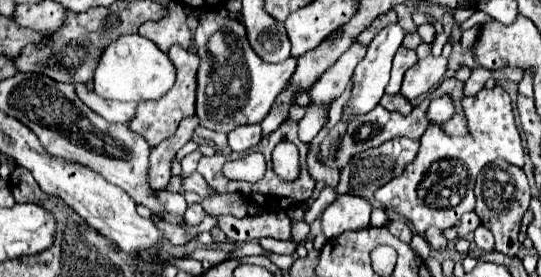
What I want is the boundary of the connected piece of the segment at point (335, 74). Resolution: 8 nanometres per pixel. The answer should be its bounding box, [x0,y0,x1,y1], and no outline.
[309,43,367,104]

